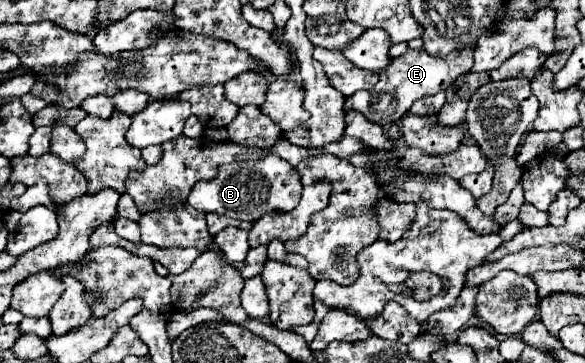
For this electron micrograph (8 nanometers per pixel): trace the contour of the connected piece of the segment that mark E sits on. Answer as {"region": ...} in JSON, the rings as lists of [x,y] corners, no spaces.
{"region":[[[466,47],[458,53],[450,53],[448,57],[432,57],[424,49],[408,49],[404,55],[390,61],[390,69],[386,69],[386,73],[380,73],[380,79],[372,89],[358,91],[352,97],[348,97],[344,103],[344,111],[358,111],[358,113],[374,111],[382,115],[386,125],[398,123],[402,115],[410,111],[416,99],[426,95],[436,95],[438,91],[450,87],[450,83],[454,83],[458,75],[468,73],[472,69],[472,53],[474,49]]]}

